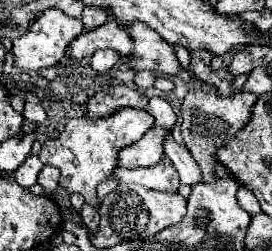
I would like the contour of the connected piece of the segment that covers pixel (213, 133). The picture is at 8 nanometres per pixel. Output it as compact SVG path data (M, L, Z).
M190 90L182 100L182 138L202 170L202 182L216 180L214 152L224 146L244 124L250 120L250 110L256 102L256 94L236 92L232 96L218 96L214 90Z

